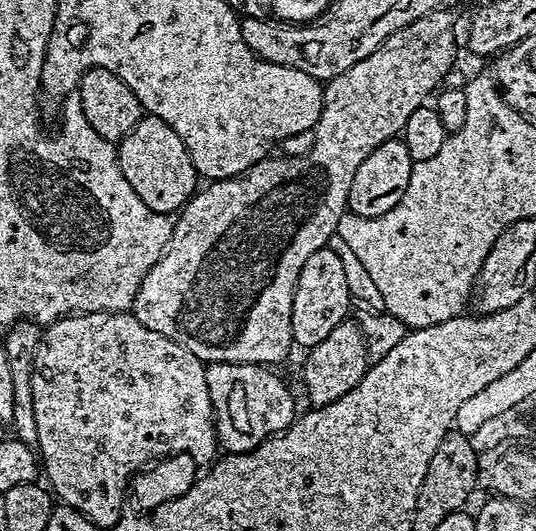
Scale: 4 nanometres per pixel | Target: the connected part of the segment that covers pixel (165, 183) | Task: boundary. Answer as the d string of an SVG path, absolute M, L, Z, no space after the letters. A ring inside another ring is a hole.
M144 114L124 140L118 141L119 165L125 182L133 186L137 198L154 212L175 214L195 195L197 173L187 147L161 118Z

